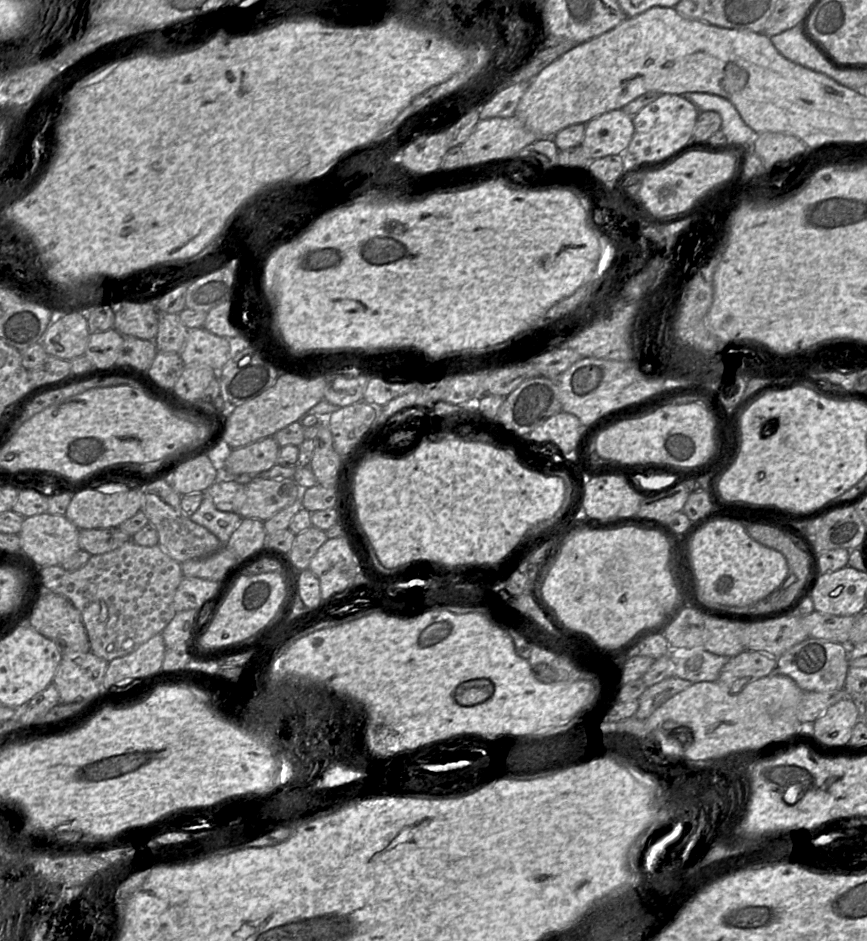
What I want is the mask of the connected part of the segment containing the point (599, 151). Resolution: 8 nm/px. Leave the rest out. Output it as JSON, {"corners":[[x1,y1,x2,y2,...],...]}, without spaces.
{"corners":[[613,109,585,123,581,146,589,153,591,162,606,156,625,154,633,135,633,116,622,109]]}

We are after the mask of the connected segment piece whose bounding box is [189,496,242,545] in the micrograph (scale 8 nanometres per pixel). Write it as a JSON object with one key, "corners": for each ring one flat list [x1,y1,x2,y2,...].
{"corners":[[208,496,203,498,197,511,189,518,194,523,210,531,222,545,228,542,232,533,242,521,237,513,222,512,216,509]]}

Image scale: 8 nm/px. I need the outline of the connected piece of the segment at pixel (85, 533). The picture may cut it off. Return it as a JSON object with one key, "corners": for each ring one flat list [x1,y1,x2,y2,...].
{"corners":[[118,527,80,530,78,537,80,549,88,552,91,556,113,551,130,540,131,537]]}

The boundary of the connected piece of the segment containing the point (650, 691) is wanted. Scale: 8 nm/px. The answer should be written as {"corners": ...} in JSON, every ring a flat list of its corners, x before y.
{"corners":[[668,677,650,686,638,698,639,708,635,717,640,720,648,719,651,714,677,693,693,686,695,681,679,677]]}

